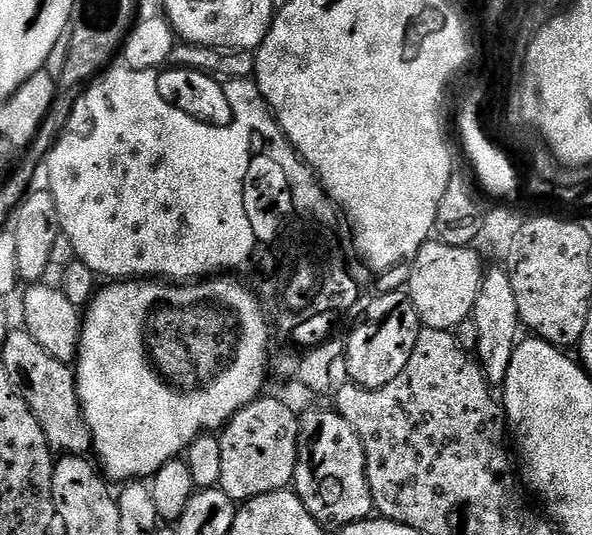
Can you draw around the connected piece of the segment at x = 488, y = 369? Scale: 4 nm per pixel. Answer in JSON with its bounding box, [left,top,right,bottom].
[471,267,522,388]

